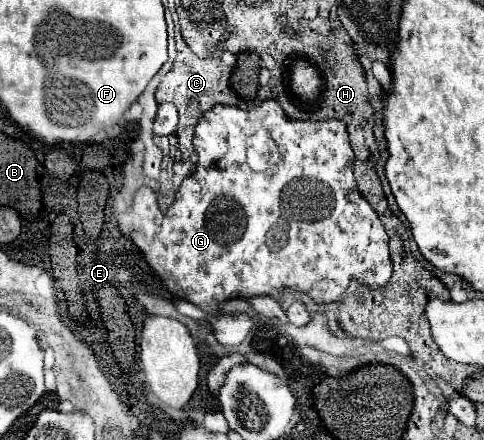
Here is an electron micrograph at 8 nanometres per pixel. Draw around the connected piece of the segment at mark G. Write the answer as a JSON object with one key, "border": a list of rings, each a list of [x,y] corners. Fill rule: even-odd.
{"border":[[[265,100],[261,106],[253,108],[253,110],[241,110],[235,106],[223,106],[223,104],[215,104],[213,108],[209,108],[209,112],[205,112],[205,116],[201,116],[201,120],[195,126],[195,134],[193,134],[193,146],[197,152],[197,164],[195,164],[195,172],[189,174],[176,193],[173,204],[167,208],[167,212],[159,210],[157,204],[157,234],[147,234],[149,228],[155,230],[155,202],[157,196],[149,186],[141,186],[135,196],[133,202],[127,212],[121,216],[121,231],[125,236],[129,236],[135,246],[141,250],[145,262],[153,268],[153,272],[157,276],[161,276],[161,284],[175,296],[181,300],[187,300],[191,304],[195,304],[197,308],[201,308],[203,312],[215,312],[223,306],[223,302],[231,300],[231,298],[251,298],[251,296],[263,296],[263,294],[275,294],[279,288],[287,286],[287,288],[295,288],[295,290],[303,290],[307,294],[311,294],[311,298],[315,302],[335,302],[347,288],[349,280],[359,280],[359,282],[367,282],[373,288],[383,286],[389,278],[391,278],[391,258],[389,258],[389,248],[387,248],[387,232],[381,224],[381,220],[377,218],[375,210],[367,204],[367,200],[361,198],[361,194],[357,192],[357,182],[353,176],[353,164],[355,164],[355,154],[353,148],[349,144],[347,138],[347,126],[343,120],[339,118],[327,118],[327,120],[291,120],[285,116],[281,104],[275,104],[275,100]]]}

